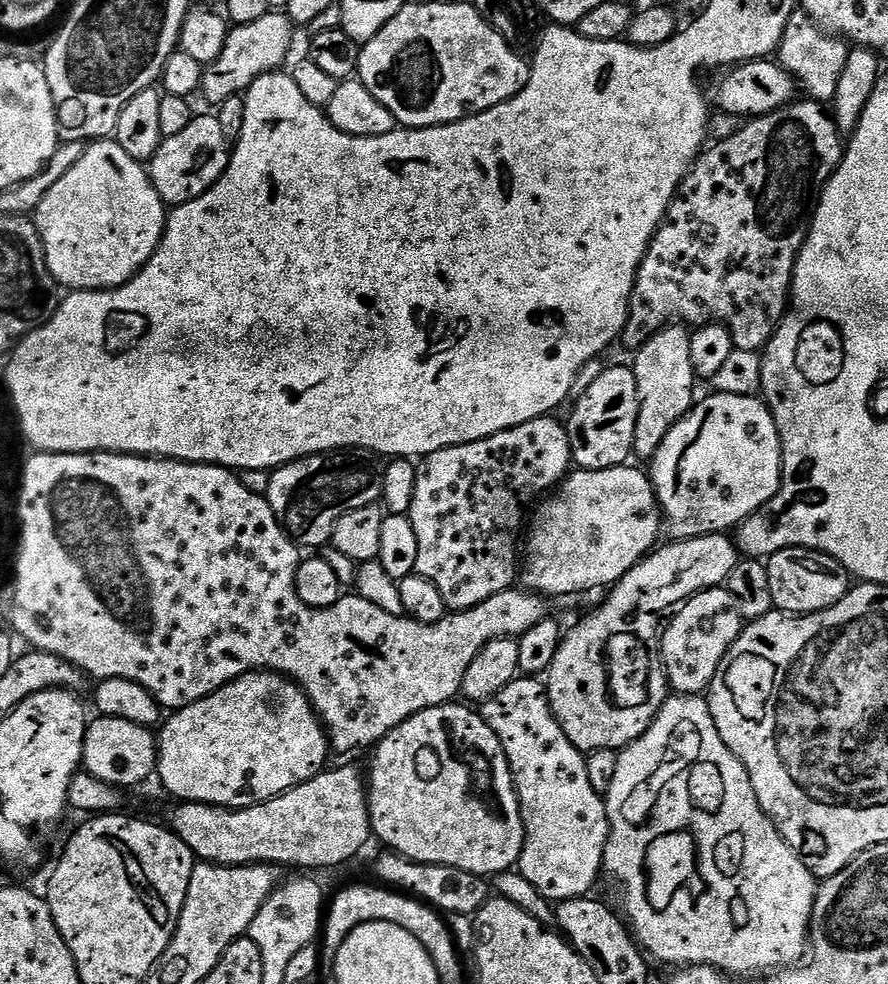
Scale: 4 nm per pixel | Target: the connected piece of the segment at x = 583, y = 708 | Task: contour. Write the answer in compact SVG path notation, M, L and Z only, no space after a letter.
M717 534L715 536L695 536L689 540L672 540L668 545L657 547L648 553L644 559L635 564L629 572L617 583L611 585L608 597L604 600L604 605L597 612L592 612L585 618L581 624L576 624L572 629L567 629L566 635L561 639L560 644L556 648L556 653L552 659L546 673L546 687L548 689L548 701L554 710L554 718L558 718L558 722L562 726L562 730L566 734L566 738L570 738L570 742L574 742L574 746L585 754L597 752L598 750L606 750L614 748L623 750L627 744L632 744L642 734L646 734L646 730L652 724L660 708L664 705L664 701L670 695L670 685L668 683L668 671L664 668L664 655L660 653L660 641L662 639L662 620L660 624L660 615L667 608L675 609L692 596L697 596L699 592L704 592L708 588L719 588L727 581L728 576L734 570L734 566L742 559L741 553L738 551L736 541L731 535Z

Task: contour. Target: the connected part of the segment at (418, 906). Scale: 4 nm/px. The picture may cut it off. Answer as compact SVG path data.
M358 884L340 891L329 903L322 928L322 954L325 959L333 959L341 944L349 933L370 921L388 921L402 926L410 934L414 934L424 949L431 953L431 960L454 960L459 951L444 919L434 908L412 896L379 886Z

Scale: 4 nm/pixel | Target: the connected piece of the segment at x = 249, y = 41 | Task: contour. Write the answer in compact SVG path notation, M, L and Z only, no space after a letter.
M270 10L258 18L258 22L235 25L229 31L226 46L222 46L222 54L218 54L218 58L205 67L199 95L205 96L212 106L219 106L226 102L226 98L247 93L251 84L267 72L283 69L292 52L292 31L294 25L291 18L280 10Z

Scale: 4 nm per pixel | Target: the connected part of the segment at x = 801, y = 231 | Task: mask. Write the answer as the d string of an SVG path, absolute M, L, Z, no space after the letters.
M793 102L786 108L779 108L777 112L771 112L765 116L757 116L749 119L744 130L735 134L734 137L725 141L715 141L692 165L692 169L684 175L684 180L680 184L672 204L668 207L668 212L664 215L664 223L657 228L650 246L640 263L640 269L634 282L634 290L630 298L628 307L628 321L622 333L623 343L628 343L632 350L643 347L654 334L658 334L661 328L679 322L685 326L703 326L706 324L722 324L730 330L732 342L736 348L760 352L768 347L772 341L772 335L776 333L776 328L784 313L787 312L792 295L792 275L796 269L796 259L802 250L802 246L808 237L808 231L812 225L812 219L816 213L816 207L820 201L820 196L824 193L824 188L828 184L833 172L840 165L840 159L844 157L845 141L842 133L836 126L835 119L827 111L824 112L819 103L804 102L800 104Z

